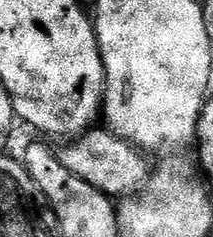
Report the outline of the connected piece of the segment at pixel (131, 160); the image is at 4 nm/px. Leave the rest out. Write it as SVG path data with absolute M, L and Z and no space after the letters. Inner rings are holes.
M91 128L81 138L63 145L66 147L56 154L60 164L68 168L72 176L80 176L84 184L92 184L92 188L96 188L111 200L121 200L137 194L150 181L152 165L146 159L149 157L137 146L115 137L109 130L97 129Z

